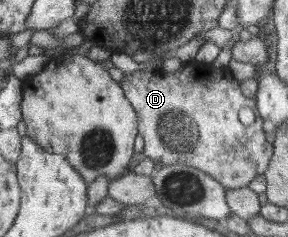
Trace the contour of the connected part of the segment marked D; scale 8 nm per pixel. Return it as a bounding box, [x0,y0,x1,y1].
[121,61,272,189]

